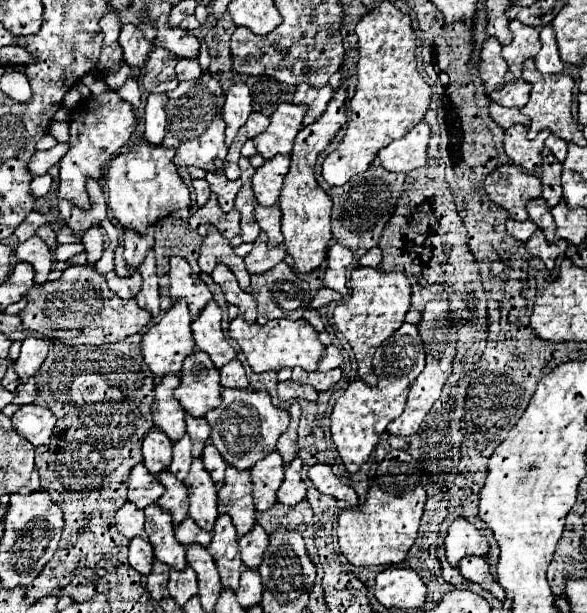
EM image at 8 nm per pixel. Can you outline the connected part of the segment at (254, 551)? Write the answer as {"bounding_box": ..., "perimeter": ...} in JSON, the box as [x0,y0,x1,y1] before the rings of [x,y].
{"bounding_box":[238,525,268,569],"perimeter":[[[254,525],[254,529],[250,533],[240,537],[238,545],[240,545],[244,567],[258,569],[260,561],[264,559],[264,551],[268,547],[268,533],[264,529],[260,529],[260,525]]]}

